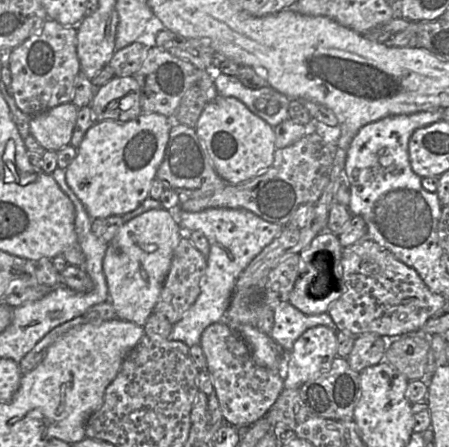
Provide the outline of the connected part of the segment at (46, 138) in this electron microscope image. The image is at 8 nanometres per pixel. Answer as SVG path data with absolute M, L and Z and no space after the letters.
M69 102L32 116L30 134L44 149L58 152L70 144L78 110L72 102Z

